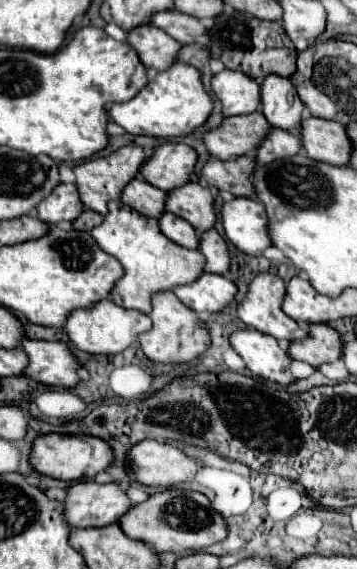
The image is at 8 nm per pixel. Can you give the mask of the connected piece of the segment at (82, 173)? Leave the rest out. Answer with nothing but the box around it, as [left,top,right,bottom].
[74,145,146,215]

